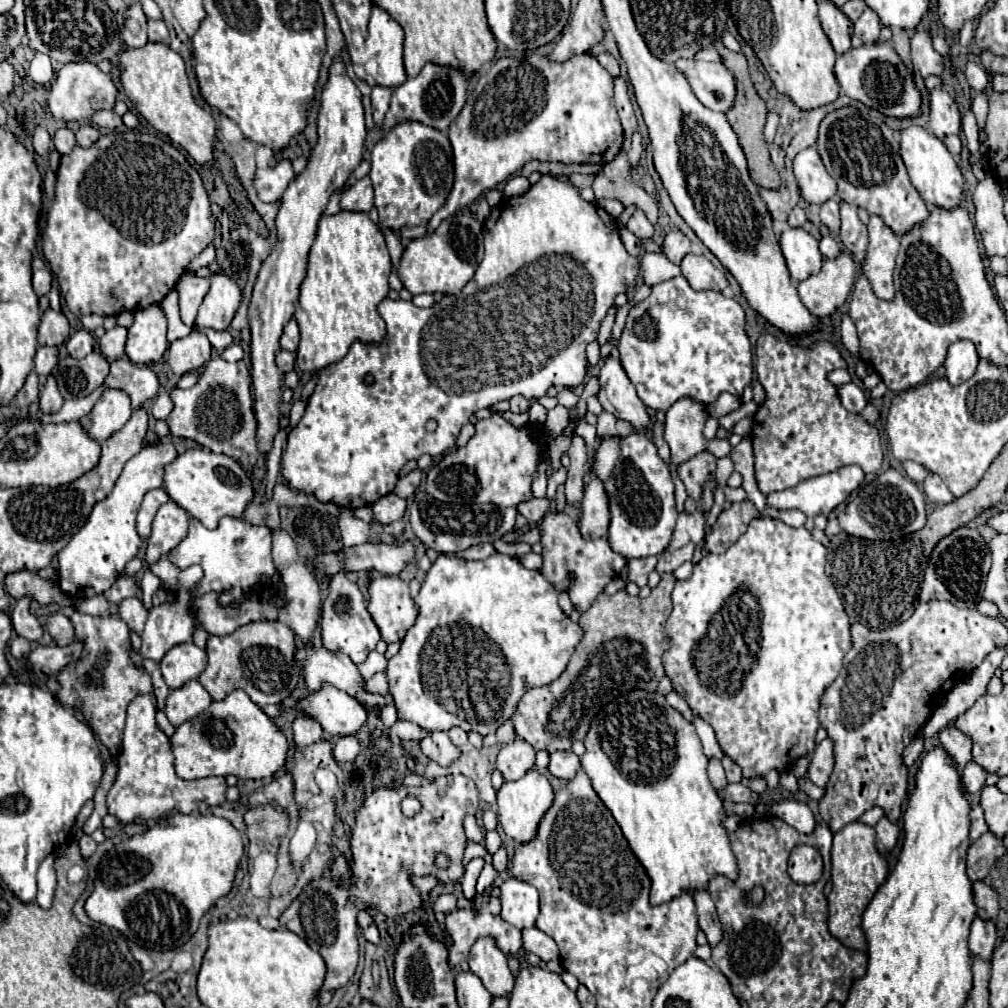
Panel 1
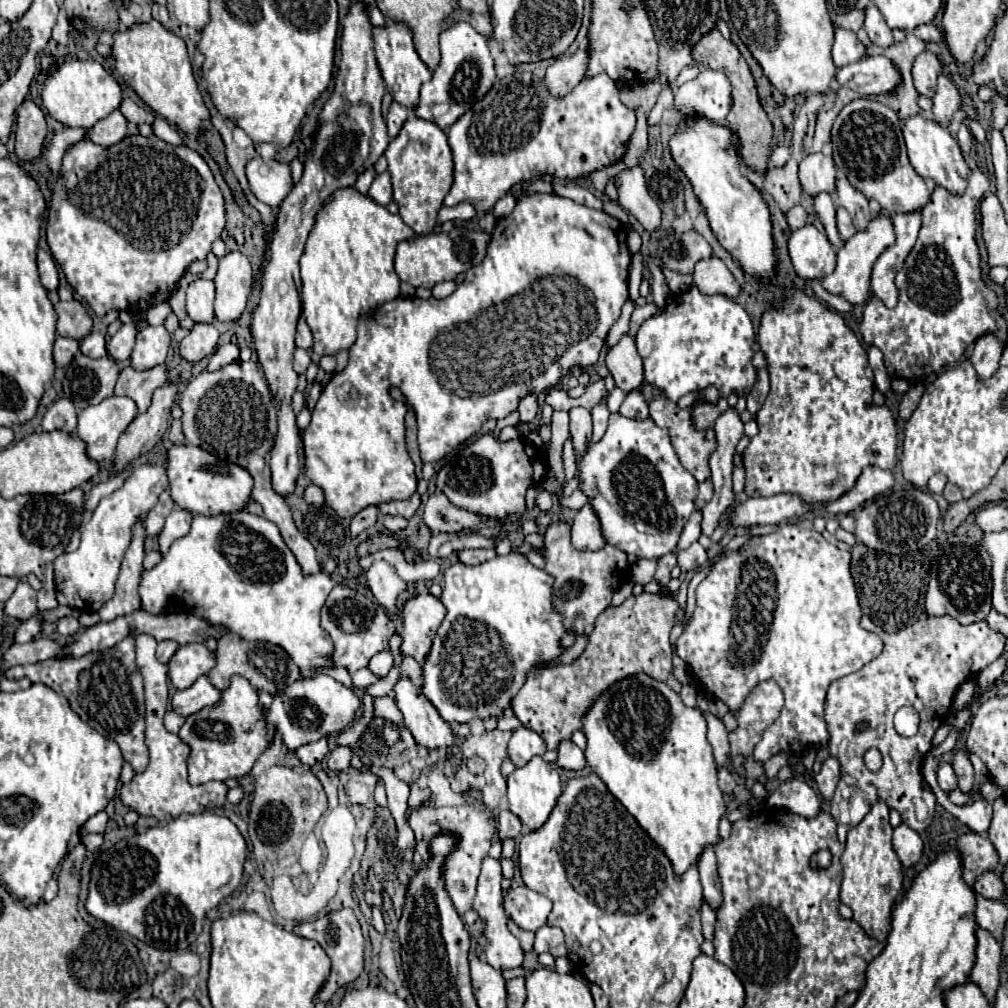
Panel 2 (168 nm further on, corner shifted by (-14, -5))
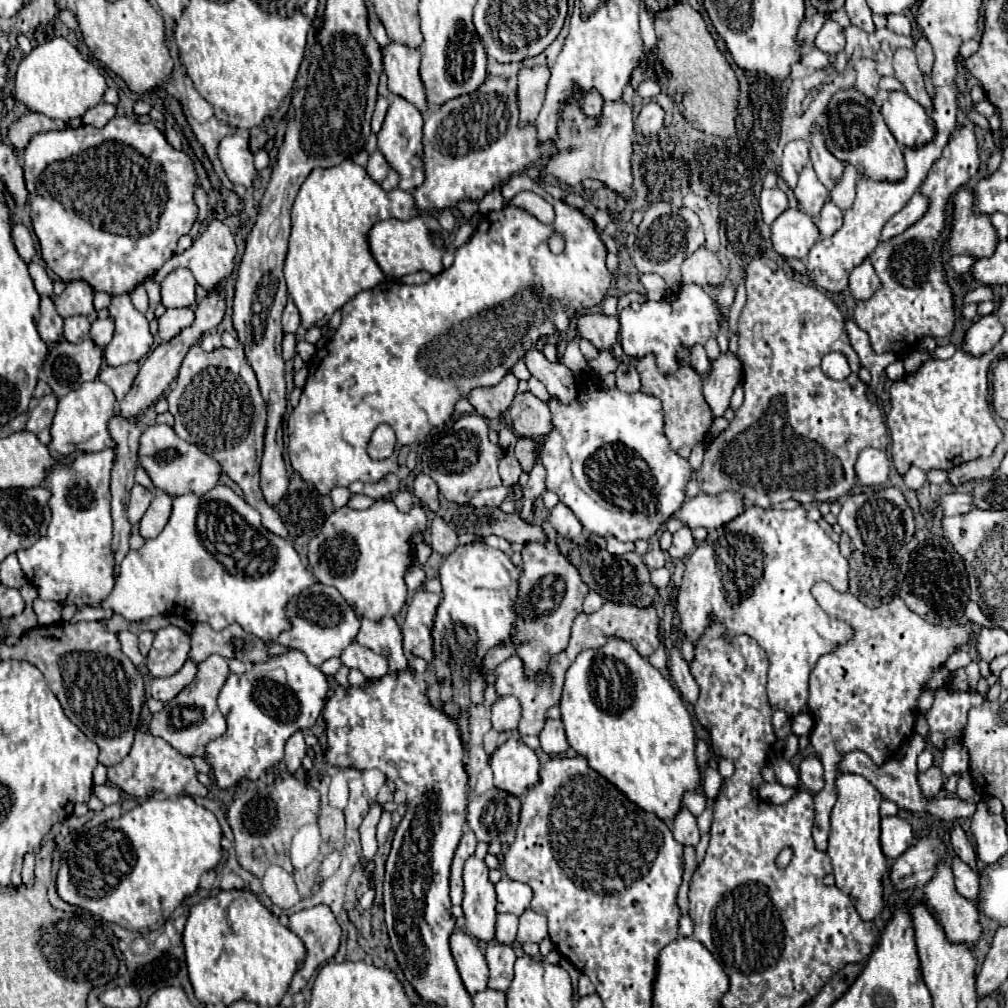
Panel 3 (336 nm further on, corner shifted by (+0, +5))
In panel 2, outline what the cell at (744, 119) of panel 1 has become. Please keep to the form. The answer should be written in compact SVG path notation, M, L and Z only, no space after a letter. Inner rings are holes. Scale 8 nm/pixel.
M711 30L709 34L705 34L701 38L701 42L693 48L693 58L697 62L707 64L713 70L723 70L729 80L731 80L731 96L733 96L733 108L727 116L727 126L733 128L739 136L739 154L743 158L743 162L757 174L765 174L767 172L767 164L771 158L771 138L773 138L773 124L769 122L763 106L759 104L759 96L757 96L757 88L755 88L755 80L753 74L749 70L749 64L745 62L745 58L741 56L741 52L737 50L737 46L731 40L725 40L721 36L719 30Z

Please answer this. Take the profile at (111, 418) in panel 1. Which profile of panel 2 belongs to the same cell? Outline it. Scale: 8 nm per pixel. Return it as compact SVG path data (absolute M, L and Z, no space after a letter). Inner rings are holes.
M109 396L97 406L87 406L79 414L77 436L87 444L93 460L111 460L125 428L135 420L137 406L127 396Z

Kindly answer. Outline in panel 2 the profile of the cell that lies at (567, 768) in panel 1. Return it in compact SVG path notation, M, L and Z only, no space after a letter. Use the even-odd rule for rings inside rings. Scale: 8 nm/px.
M565 740L559 744L559 758L557 758L557 766L565 768L565 770L583 770L587 766L585 762L585 754L581 748L577 748L571 740Z

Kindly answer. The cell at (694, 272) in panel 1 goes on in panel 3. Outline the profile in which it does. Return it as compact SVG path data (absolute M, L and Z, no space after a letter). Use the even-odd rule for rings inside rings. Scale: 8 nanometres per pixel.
M705 246L695 250L689 258L685 258L681 270L683 270L685 284L699 284L699 286L707 286L707 284L721 286L727 276L717 256Z

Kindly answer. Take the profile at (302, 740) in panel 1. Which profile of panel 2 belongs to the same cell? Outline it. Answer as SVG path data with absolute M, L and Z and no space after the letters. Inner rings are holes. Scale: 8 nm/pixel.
M321 738L321 740L317 740L317 742L303 744L295 754L297 754L297 758L299 758L303 764L315 766L315 764L319 764L319 762L329 754L327 738Z

